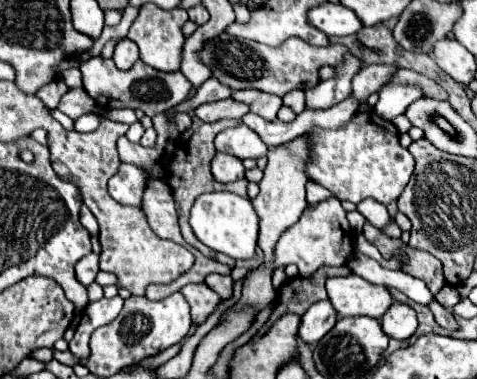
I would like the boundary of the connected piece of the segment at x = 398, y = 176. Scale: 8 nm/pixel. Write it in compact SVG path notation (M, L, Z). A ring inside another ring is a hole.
M374 111L356 113L340 129L312 127L310 157L306 161L306 177L334 193L340 201L360 203L366 197L388 205L398 199L414 171L414 157L400 145L398 129L392 121L378 117Z

